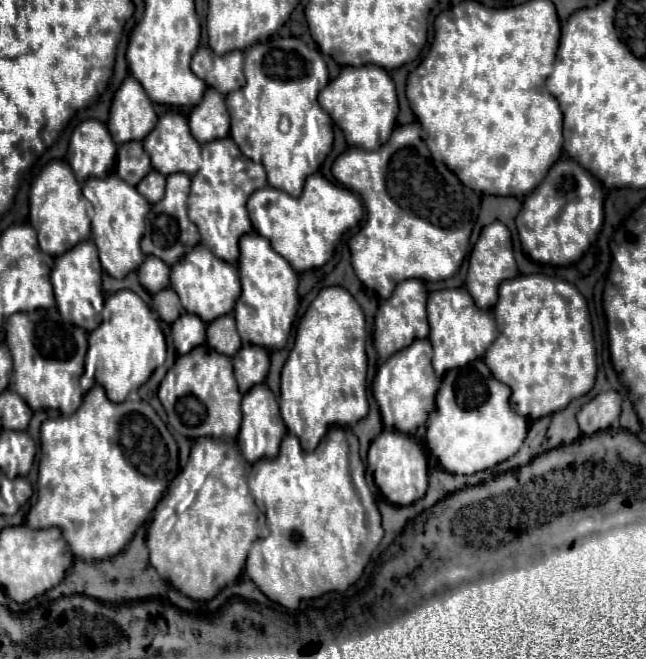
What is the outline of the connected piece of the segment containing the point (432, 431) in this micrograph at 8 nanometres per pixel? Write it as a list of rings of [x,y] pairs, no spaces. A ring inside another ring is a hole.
[[[482,359],[448,371],[436,395],[436,411],[430,413],[426,445],[440,465],[454,475],[472,475],[510,459],[528,433],[528,421],[510,409],[510,387],[500,383]]]

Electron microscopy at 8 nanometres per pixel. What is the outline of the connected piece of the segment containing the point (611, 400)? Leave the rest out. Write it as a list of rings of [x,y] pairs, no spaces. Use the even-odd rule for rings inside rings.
[[[604,391],[586,403],[578,413],[578,425],[584,435],[592,435],[600,429],[608,429],[620,417],[620,395],[616,391]]]

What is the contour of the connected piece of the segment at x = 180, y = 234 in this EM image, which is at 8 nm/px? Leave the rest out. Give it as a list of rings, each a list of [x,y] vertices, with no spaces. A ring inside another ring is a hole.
[[[168,175],[164,199],[154,203],[146,217],[146,233],[142,239],[142,251],[146,255],[154,255],[154,257],[162,259],[166,265],[174,265],[182,255],[190,253],[200,241],[200,233],[198,233],[196,225],[188,219],[188,213],[186,213],[188,193],[190,193],[188,175]]]

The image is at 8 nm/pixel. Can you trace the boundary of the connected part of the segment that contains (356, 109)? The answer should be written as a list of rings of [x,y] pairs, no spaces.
[[[378,65],[362,67],[342,67],[340,75],[330,81],[318,95],[318,103],[332,117],[332,121],[342,129],[348,145],[374,151],[390,137],[396,115],[398,115],[398,97],[394,81],[386,69]]]

